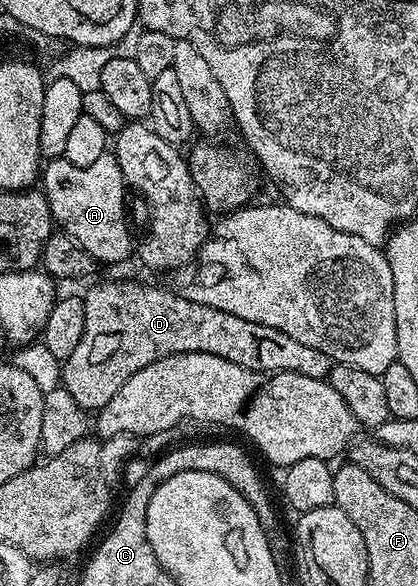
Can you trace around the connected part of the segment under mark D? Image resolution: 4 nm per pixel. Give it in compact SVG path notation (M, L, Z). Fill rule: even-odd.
M96 283L88 292L83 292L86 325L82 329L82 341L78 341L74 353L63 360L62 385L70 397L82 405L84 411L99 412L106 401L110 401L110 397L114 397L114 393L118 393L118 389L122 389L122 385L126 385L126 381L138 373L138 369L178 353L210 353L214 357L234 361L234 365L242 365L251 371L289 371L315 379L327 379L328 372L334 366L326 353L310 349L310 345L302 345L302 341L294 341L294 337L289 337L287 333L278 333L278 329L270 329L270 325L246 321L234 313L219 311L184 295L175 295L164 287L151 287L148 283Z

